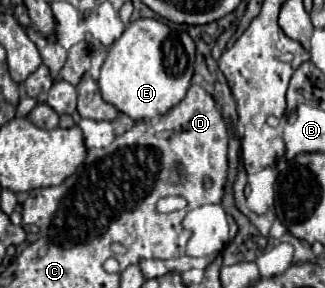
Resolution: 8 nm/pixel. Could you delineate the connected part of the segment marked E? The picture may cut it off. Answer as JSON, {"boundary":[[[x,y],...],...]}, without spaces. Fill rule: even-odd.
{"boundary":[[[138,19],[126,27],[120,39],[108,49],[100,69],[98,87],[102,99],[134,121],[154,119],[176,107],[194,73],[194,41],[188,33],[174,33],[158,19]]]}

